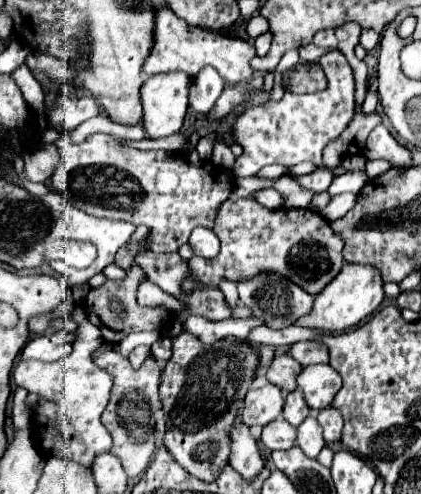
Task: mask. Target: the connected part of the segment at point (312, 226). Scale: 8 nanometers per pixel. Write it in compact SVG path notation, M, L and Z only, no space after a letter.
M231 193L217 211L213 231L221 241L219 255L213 259L189 259L193 279L203 285L217 287L221 277L237 283L263 271L275 271L307 293L317 295L343 267L343 239L339 239L339 235L331 231L331 225L311 209L269 211L255 199L241 199Z

